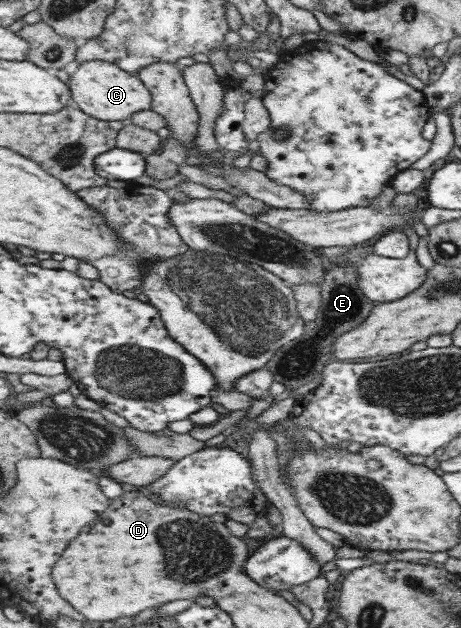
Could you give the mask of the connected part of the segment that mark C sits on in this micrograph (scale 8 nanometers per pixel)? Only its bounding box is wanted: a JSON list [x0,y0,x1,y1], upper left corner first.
[69,61,152,123]

